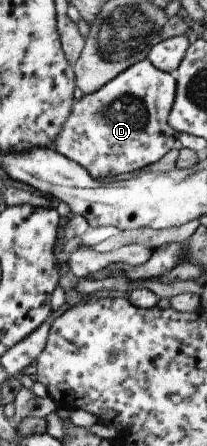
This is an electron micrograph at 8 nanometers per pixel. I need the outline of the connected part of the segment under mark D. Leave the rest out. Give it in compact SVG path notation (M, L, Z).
M149 58L138 61L101 89L74 101L63 131L54 139L53 149L80 163L96 180L138 172L163 159L179 143L181 134L169 123L177 90L176 74L159 69Z

